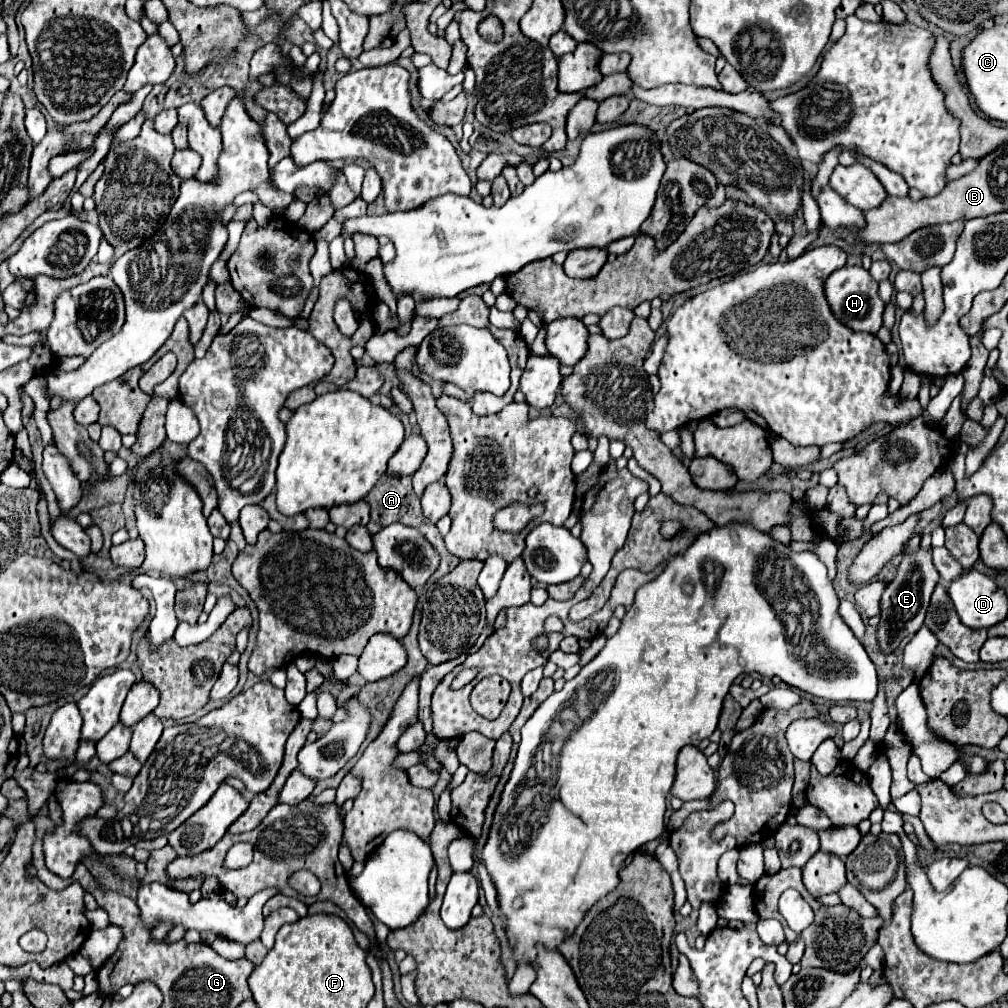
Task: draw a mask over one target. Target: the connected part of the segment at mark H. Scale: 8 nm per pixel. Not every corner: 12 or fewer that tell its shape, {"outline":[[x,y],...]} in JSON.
{"outline":[[841,267],[825,283],[833,315],[875,335],[883,301],[863,267]]}

